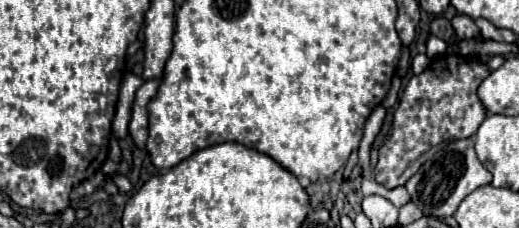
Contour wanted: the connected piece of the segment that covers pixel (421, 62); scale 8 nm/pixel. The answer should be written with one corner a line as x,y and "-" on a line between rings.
417,54
411,60
411,70
413,74
418,75
429,67
430,59
426,54

